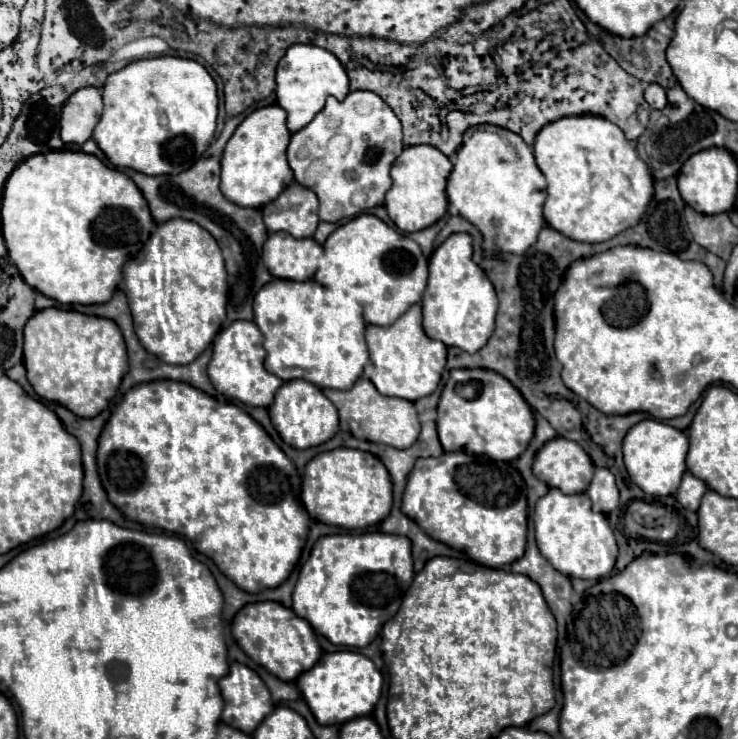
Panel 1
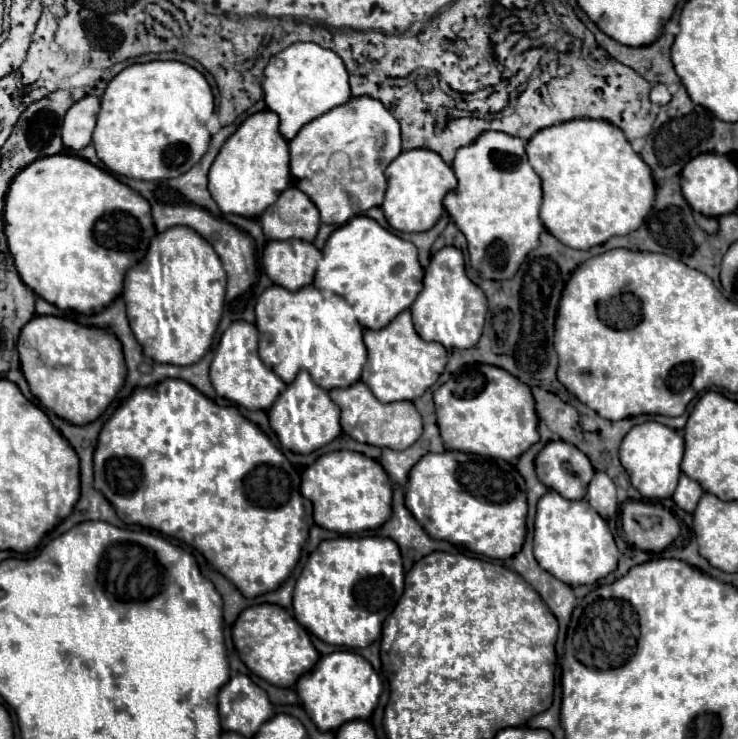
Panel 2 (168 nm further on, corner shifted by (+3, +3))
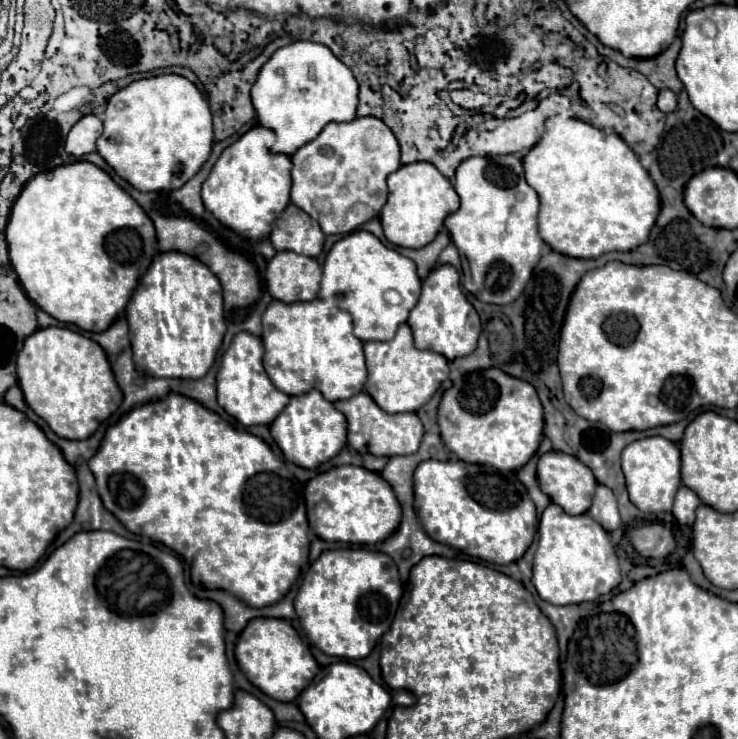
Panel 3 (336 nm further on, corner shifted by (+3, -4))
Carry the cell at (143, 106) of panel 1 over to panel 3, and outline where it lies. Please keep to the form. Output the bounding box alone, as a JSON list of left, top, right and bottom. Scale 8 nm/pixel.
[97,75,213,191]

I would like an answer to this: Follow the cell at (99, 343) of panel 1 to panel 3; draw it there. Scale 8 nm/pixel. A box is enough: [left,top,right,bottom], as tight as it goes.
[17,327,123,439]

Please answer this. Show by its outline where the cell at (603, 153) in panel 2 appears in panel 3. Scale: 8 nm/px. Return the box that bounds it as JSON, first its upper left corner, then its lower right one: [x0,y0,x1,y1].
[523,115,661,259]

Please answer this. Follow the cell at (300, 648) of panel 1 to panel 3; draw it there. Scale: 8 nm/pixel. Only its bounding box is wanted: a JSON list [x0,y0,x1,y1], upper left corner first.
[235,617,319,701]

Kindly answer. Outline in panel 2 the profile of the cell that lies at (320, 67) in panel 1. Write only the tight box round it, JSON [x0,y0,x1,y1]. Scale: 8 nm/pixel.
[263,42,351,140]

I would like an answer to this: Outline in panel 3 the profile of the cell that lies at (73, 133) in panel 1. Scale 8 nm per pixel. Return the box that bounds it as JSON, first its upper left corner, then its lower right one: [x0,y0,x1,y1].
[65,115,103,157]

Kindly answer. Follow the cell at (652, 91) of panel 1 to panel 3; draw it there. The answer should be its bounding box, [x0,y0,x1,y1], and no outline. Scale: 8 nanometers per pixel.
[657,89,677,113]

